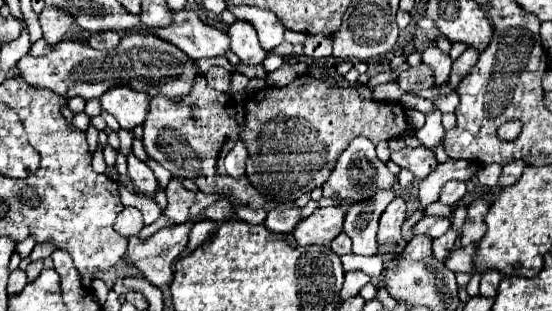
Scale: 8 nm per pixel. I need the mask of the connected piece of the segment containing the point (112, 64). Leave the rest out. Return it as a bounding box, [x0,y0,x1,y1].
[18,32,202,100]

